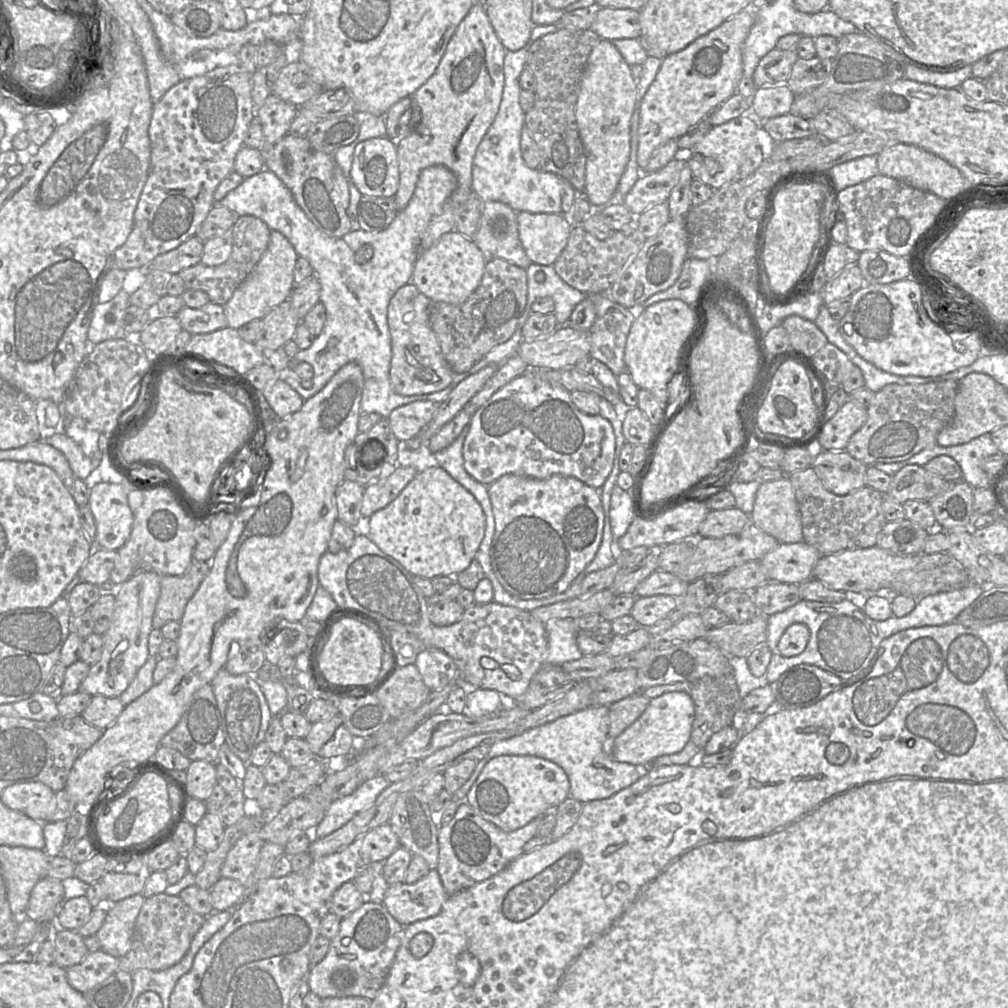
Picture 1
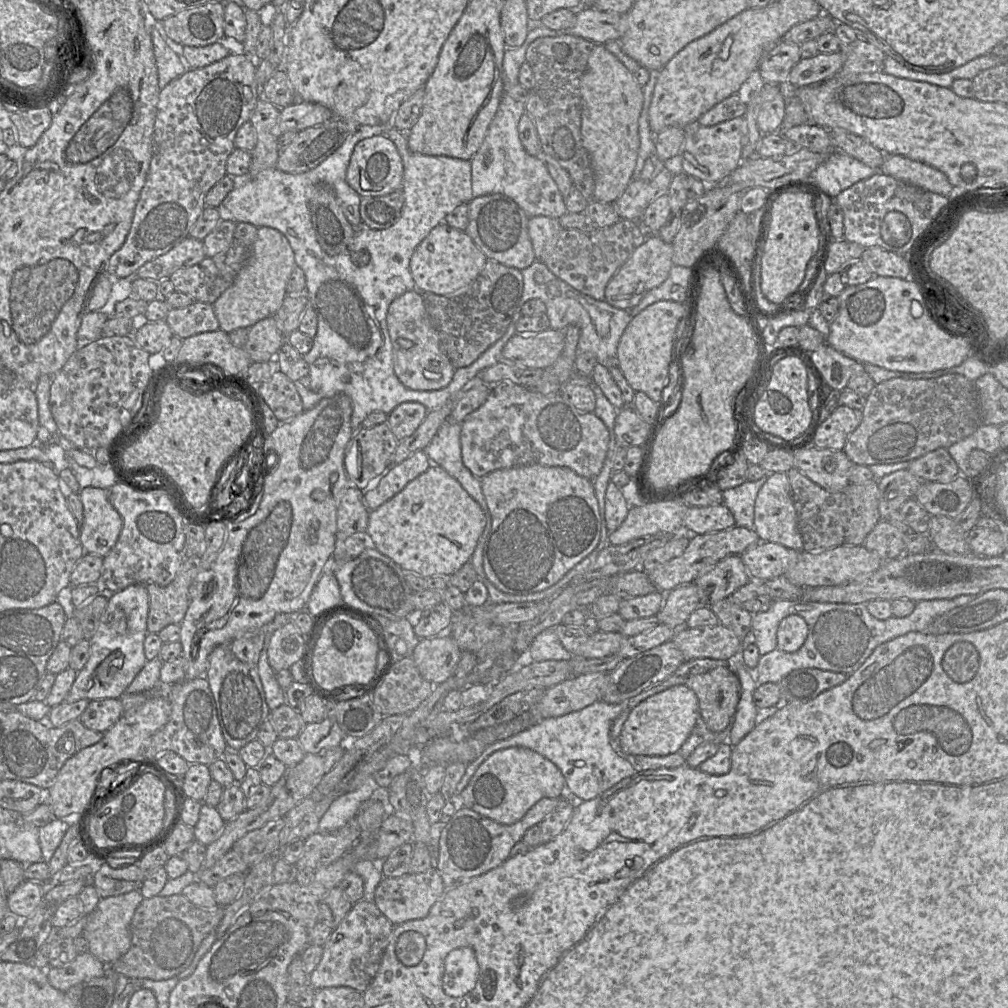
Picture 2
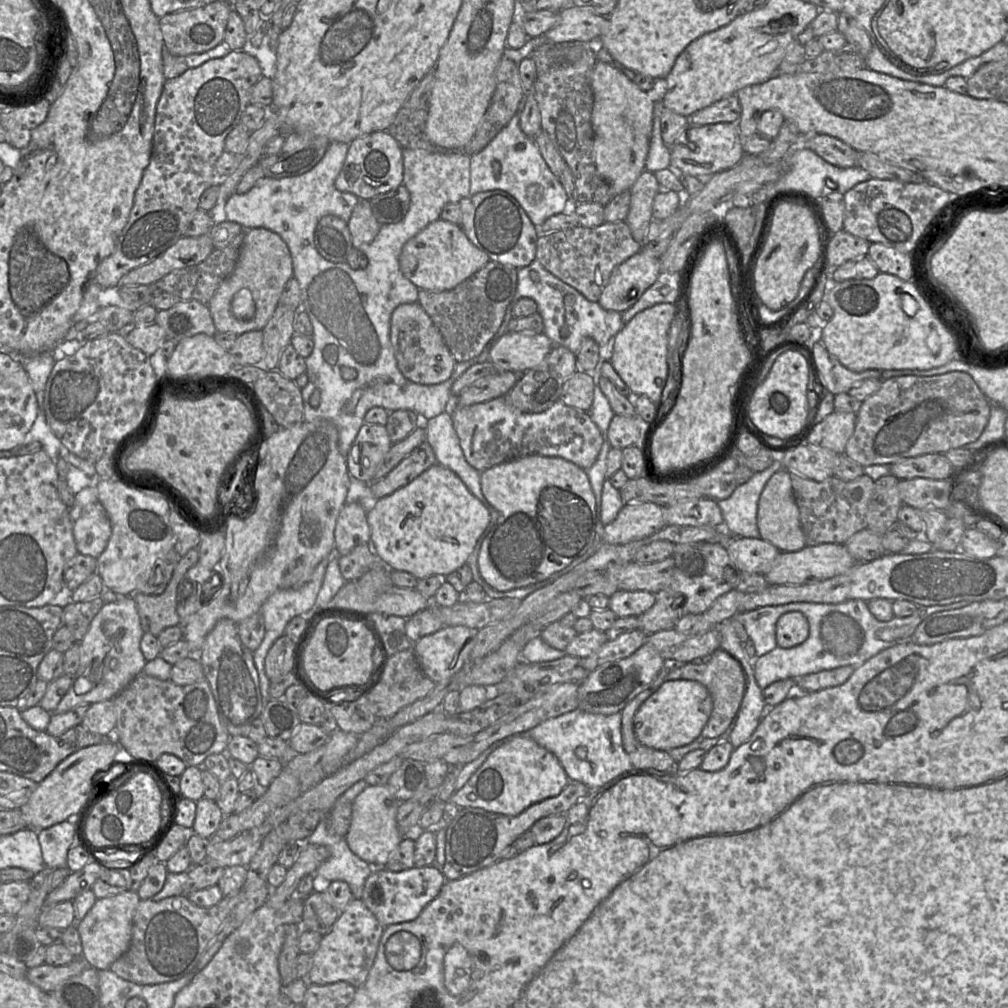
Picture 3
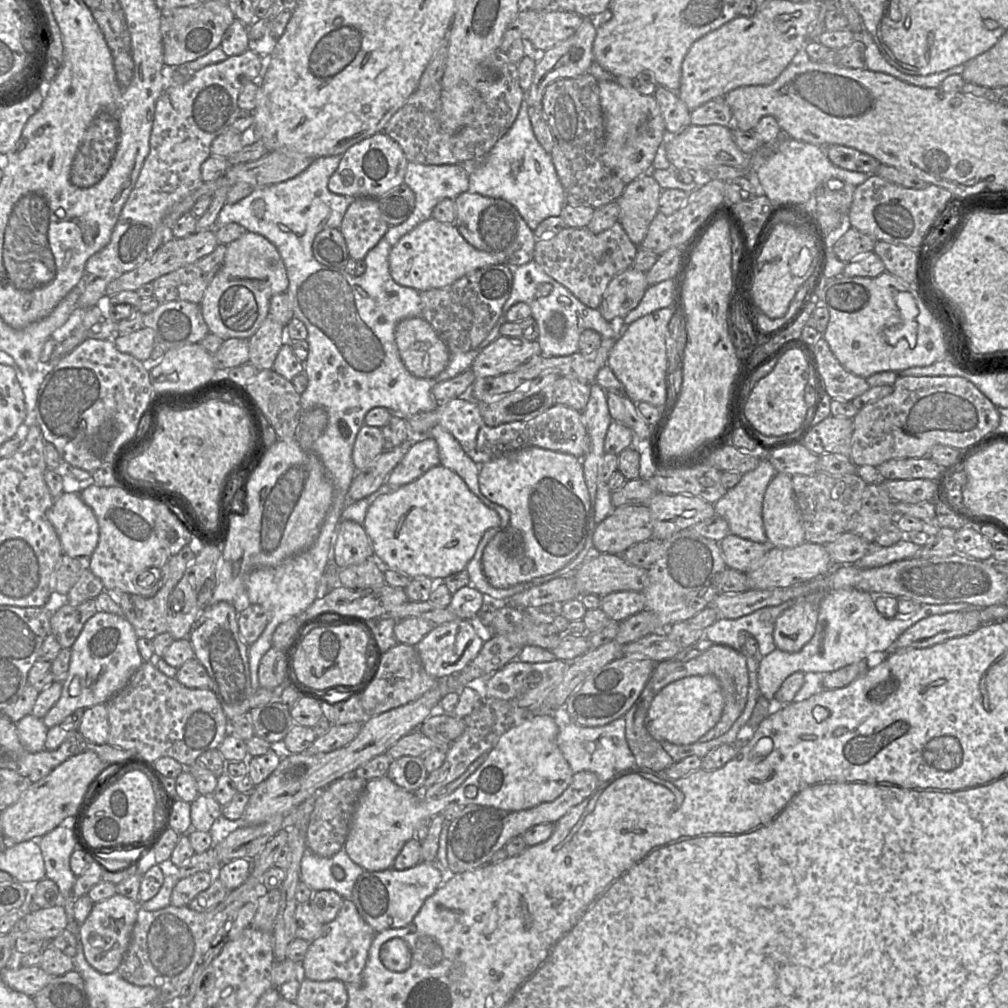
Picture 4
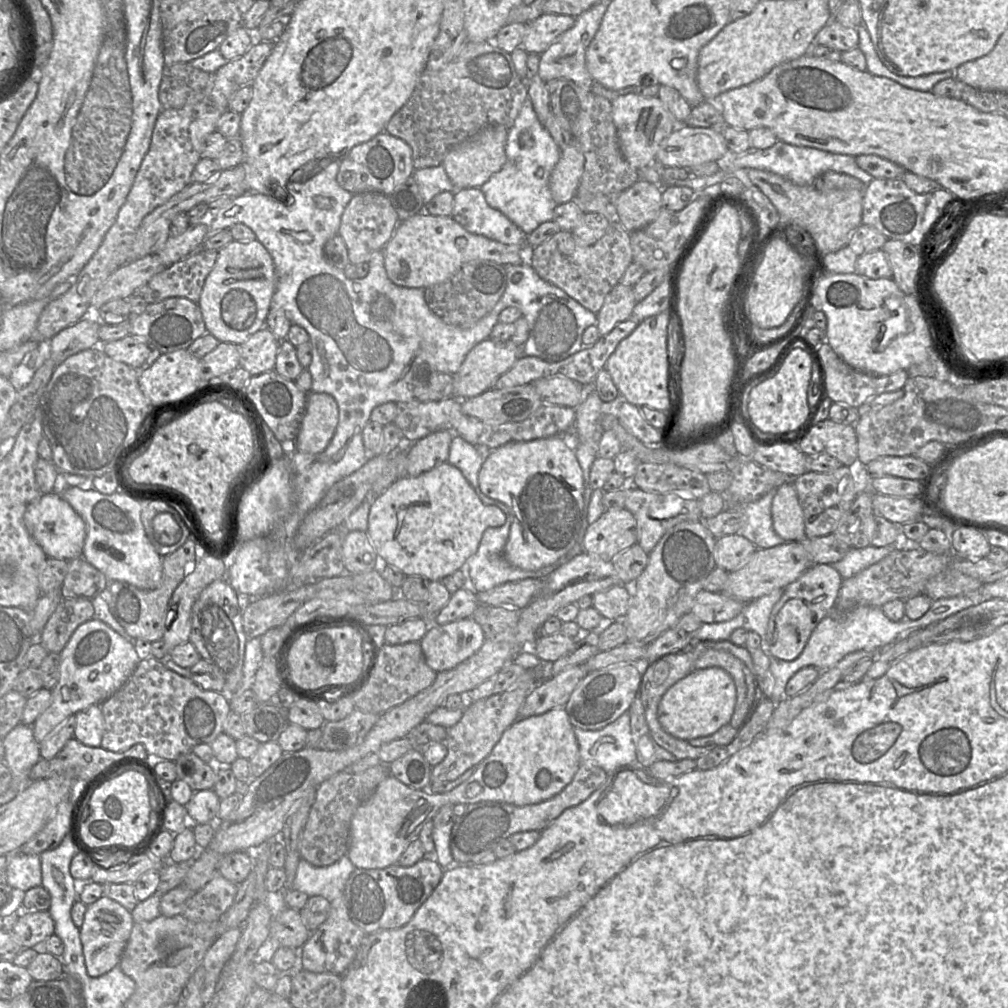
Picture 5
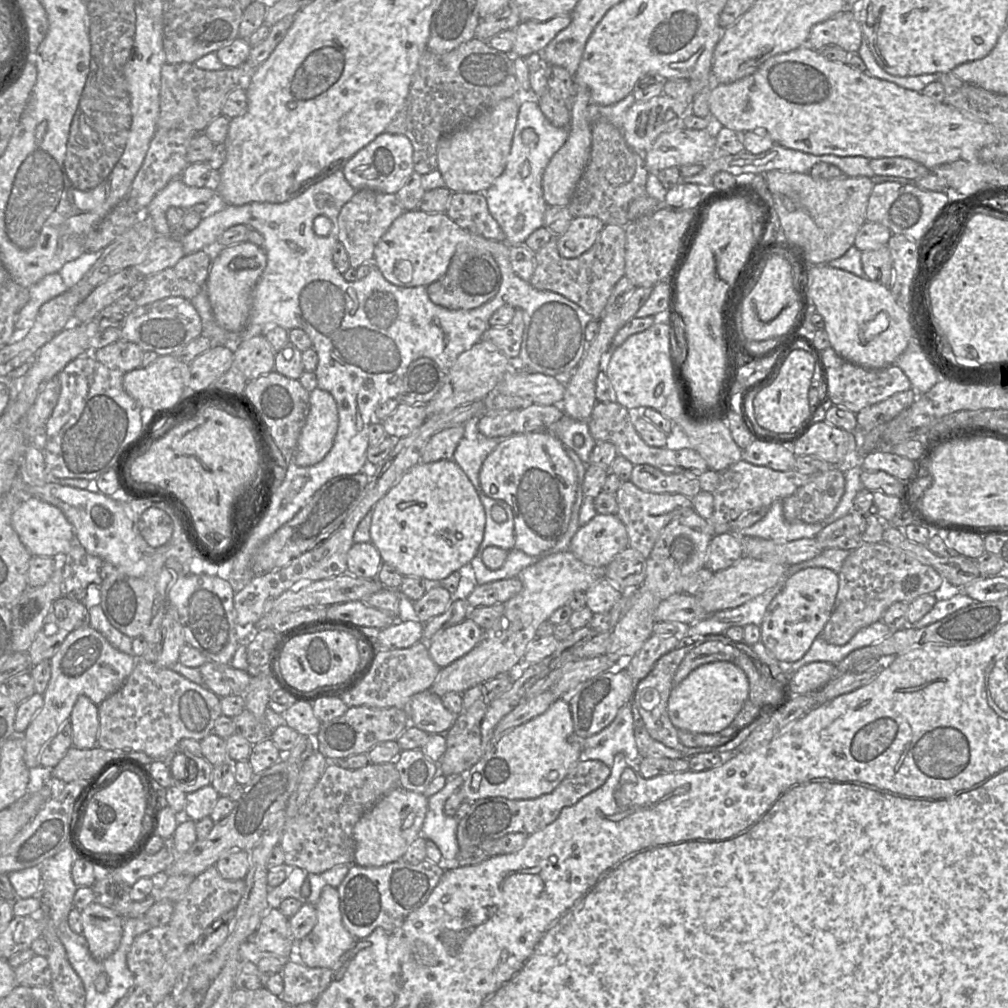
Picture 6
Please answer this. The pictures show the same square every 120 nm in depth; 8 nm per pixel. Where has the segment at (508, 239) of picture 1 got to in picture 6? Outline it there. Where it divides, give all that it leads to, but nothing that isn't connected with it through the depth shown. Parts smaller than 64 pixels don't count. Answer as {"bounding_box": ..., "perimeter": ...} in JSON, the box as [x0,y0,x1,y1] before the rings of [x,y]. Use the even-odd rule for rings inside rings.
{"bounding_box":[445,192,505,240],"perimeter":[[[480,192],[452,193],[445,213],[463,230],[490,240],[505,240],[504,232],[491,216],[486,198]]]}

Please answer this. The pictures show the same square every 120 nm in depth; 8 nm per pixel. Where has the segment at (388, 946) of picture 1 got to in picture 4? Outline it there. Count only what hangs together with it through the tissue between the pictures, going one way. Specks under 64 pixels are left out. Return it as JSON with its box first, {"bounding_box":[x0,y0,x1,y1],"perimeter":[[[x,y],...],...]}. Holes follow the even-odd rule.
{"bounding_box":[302,899,375,983],"perimeter":[[[344,899],[336,918],[324,924],[319,937],[309,945],[302,961],[305,978],[313,981],[335,979],[343,983],[360,982],[375,933],[361,917],[352,900]]]}

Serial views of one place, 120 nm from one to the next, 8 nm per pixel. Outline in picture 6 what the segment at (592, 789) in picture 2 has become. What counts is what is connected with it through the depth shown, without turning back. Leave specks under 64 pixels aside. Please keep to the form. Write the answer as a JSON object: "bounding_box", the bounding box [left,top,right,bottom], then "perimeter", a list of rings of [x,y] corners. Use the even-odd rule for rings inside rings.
{"bounding_box":[581,703,640,767],"perimeter":[[[631,703],[623,705],[606,728],[582,740],[581,759],[600,760],[611,767],[619,752],[624,753],[631,763],[640,759],[634,738]]]}

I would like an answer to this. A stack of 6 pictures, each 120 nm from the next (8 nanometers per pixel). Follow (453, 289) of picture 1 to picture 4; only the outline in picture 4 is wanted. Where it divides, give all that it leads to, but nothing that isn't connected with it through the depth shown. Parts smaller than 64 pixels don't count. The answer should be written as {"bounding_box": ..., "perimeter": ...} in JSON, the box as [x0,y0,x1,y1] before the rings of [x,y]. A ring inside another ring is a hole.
{"bounding_box":[389,217,499,292],"perimeter":[[[433,217],[402,236],[389,253],[390,274],[394,281],[418,292],[446,287],[466,274],[492,264],[499,264],[498,259],[469,244],[455,223],[443,223]]]}

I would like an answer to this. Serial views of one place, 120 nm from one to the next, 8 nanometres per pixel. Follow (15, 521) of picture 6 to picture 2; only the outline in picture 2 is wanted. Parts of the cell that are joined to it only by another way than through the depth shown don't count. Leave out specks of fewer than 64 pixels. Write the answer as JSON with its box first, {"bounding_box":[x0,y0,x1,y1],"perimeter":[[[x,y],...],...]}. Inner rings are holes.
{"bounding_box":[79,487,123,554],"perimeter":[[[86,487],[79,492],[83,504],[80,540],[85,553],[108,554],[121,533],[123,520],[108,498],[108,490]]]}

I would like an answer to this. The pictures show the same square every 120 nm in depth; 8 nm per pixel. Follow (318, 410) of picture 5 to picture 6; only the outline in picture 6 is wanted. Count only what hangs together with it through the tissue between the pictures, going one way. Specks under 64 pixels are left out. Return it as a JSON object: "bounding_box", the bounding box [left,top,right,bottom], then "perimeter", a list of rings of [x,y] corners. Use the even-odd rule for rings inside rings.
{"bounding_box":[294,388,338,467],"perimeter":[[[315,388],[309,392],[309,408],[300,431],[294,462],[300,467],[322,461],[331,450],[338,429],[338,410],[334,397]]]}

